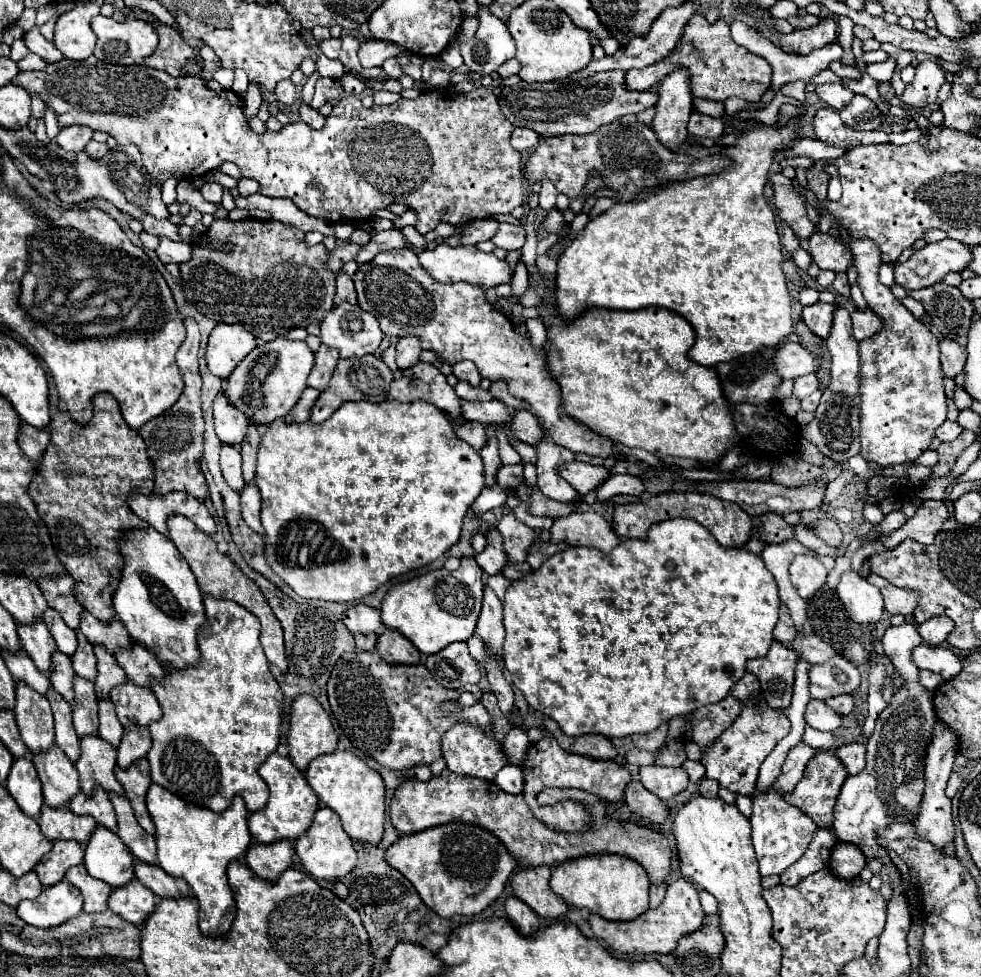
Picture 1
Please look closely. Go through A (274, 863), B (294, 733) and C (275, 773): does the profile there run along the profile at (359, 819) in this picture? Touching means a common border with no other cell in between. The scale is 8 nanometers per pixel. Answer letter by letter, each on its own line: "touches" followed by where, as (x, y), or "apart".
A: apart
B: touches (316, 758)
C: touches (311, 787)

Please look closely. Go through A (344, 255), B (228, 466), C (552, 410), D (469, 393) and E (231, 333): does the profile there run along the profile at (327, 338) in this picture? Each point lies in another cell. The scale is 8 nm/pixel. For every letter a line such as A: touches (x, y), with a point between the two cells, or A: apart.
A: apart
B: apart
C: touches (374, 316)
D: apart
E: apart

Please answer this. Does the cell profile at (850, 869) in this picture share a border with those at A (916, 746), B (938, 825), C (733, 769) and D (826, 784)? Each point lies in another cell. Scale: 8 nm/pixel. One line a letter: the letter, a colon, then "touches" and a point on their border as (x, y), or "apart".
A: touches (856, 846)
B: apart
C: apart
D: apart

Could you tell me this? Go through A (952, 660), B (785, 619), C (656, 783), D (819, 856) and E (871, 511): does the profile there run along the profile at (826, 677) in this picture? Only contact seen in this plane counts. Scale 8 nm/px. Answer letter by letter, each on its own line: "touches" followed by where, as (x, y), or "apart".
A: apart
B: apart
C: apart
D: apart
E: apart

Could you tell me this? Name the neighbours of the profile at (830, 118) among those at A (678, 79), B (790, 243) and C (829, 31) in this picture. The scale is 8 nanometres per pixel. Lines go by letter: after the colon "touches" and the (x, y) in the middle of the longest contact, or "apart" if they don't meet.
A: apart
B: apart
C: apart

